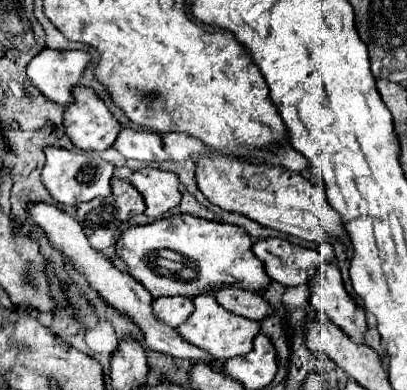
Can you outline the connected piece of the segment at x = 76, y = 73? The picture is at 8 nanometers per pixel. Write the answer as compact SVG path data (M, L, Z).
M45 48L29 62L27 76L49 100L57 104L71 104L71 90L79 84L89 62L91 56L83 50L61 52Z

